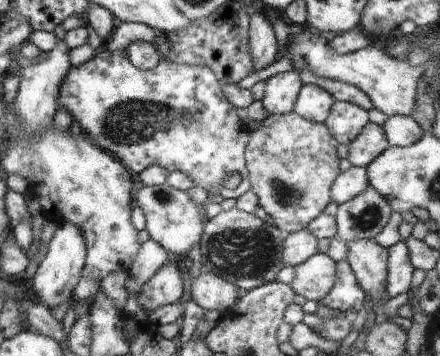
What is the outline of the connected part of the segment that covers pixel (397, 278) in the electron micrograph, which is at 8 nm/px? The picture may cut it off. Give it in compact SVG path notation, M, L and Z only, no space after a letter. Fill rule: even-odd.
M398 241L389 249L387 260L388 276L385 286L387 296L395 297L402 293L409 293L412 286L412 272L414 265L411 263L411 256L404 241Z

